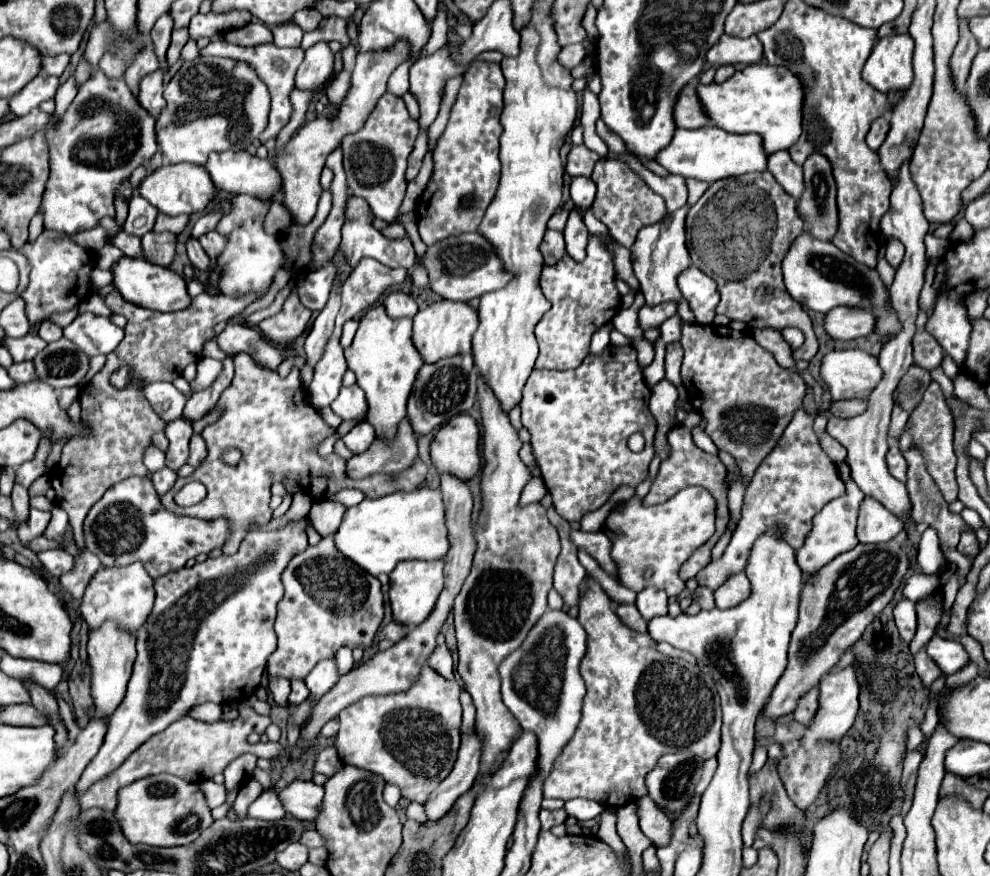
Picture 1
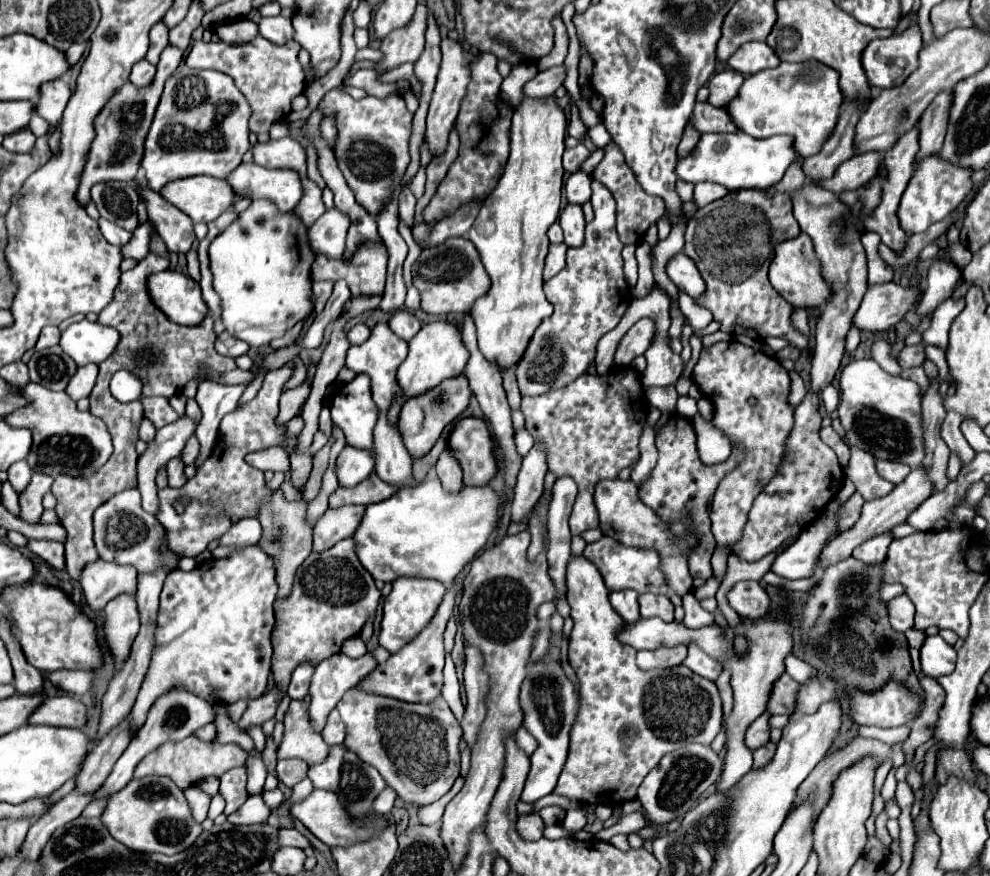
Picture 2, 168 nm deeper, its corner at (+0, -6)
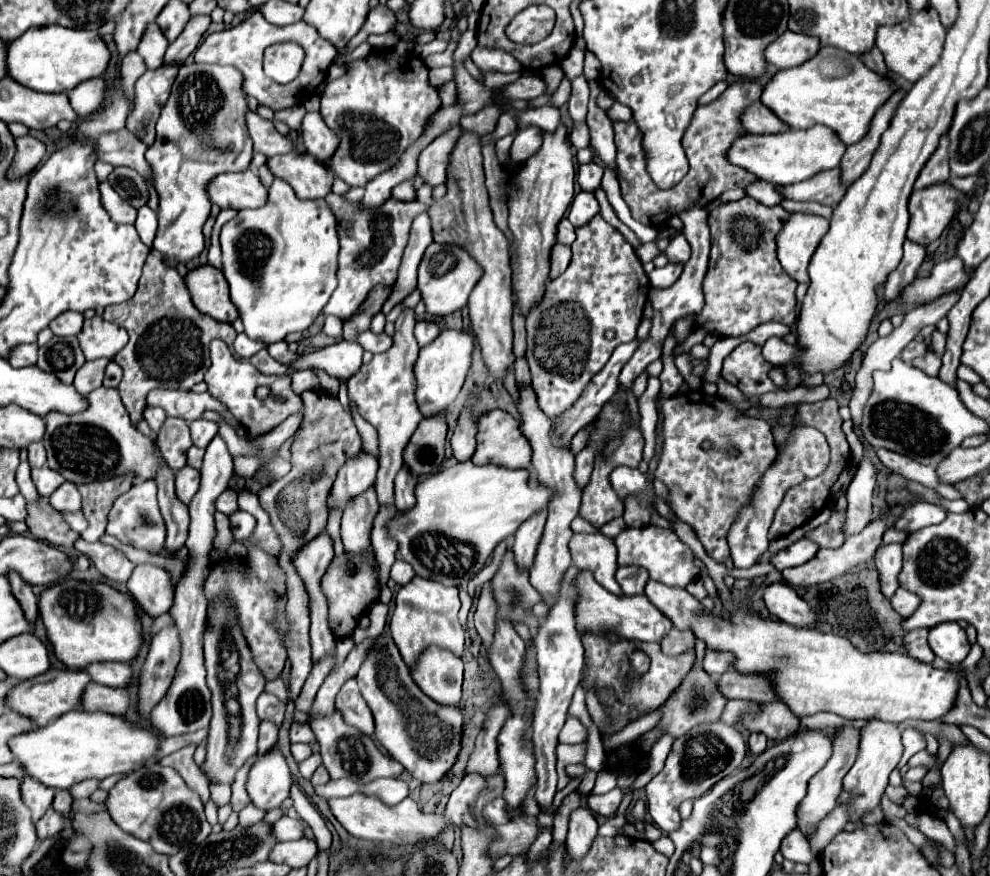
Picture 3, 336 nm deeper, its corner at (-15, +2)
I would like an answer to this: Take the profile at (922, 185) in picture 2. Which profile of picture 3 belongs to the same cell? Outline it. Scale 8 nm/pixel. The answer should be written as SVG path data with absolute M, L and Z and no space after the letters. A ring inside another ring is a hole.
M951 184L929 186L927 190L915 190L909 198L911 226L907 238L919 246L931 244L941 236L957 212L959 192Z

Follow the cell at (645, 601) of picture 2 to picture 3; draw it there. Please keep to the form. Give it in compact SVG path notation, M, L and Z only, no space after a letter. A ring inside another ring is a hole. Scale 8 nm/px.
M657 580L647 582L645 594L671 620L671 624L677 630L691 630L695 638L707 644L709 650L731 652L735 656L735 662L731 664L735 672L767 674L767 678L771 678L771 686L779 696L779 700L787 704L791 712L799 718L811 716L815 712L835 712L847 720L879 718L883 722L901 724L905 720L939 720L955 706L959 682L963 678L963 674L957 670L937 670L931 664L919 662L901 652L861 652L851 642L847 642L847 638L841 638L837 634L819 632L815 628L795 628L781 620L765 618L757 610L753 610L751 604L747 602L735 604L729 610L731 614L729 618L723 618L721 614L713 616L687 590L671 588Z

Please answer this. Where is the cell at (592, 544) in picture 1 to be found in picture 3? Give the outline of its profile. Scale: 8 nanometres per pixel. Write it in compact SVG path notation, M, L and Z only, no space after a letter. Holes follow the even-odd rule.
M641 526L641 528L625 528L615 538L619 550L619 566L643 566L647 568L649 576L657 582L667 586L685 588L691 580L699 576L699 568L695 564L695 556L687 544L683 544L673 530L659 528L659 526Z

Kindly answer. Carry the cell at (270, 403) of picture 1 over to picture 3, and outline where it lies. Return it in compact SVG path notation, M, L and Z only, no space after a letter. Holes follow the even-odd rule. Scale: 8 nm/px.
M213 340L211 342L211 368L205 374L207 382L207 392L223 402L227 410L233 414L233 418L251 434L259 436L283 422L287 416L295 414L303 407L302 399L291 390L291 376L265 376L261 374L255 366L249 362L237 360L233 354L229 354L229 348L223 340ZM259 386L269 388L267 398L257 398L255 390Z

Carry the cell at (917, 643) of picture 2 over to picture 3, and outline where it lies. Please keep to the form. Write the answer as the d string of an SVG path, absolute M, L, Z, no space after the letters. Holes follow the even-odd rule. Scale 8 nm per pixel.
M911 630L905 634L905 650L909 656L917 658L917 660L923 660L927 664L933 662L935 654L929 650L929 644L927 644L927 634L929 630Z

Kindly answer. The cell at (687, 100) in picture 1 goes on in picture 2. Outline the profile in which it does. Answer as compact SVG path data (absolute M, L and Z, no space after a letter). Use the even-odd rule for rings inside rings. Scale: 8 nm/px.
M696 102L690 124L702 132L736 132L724 108L714 108L708 102Z

